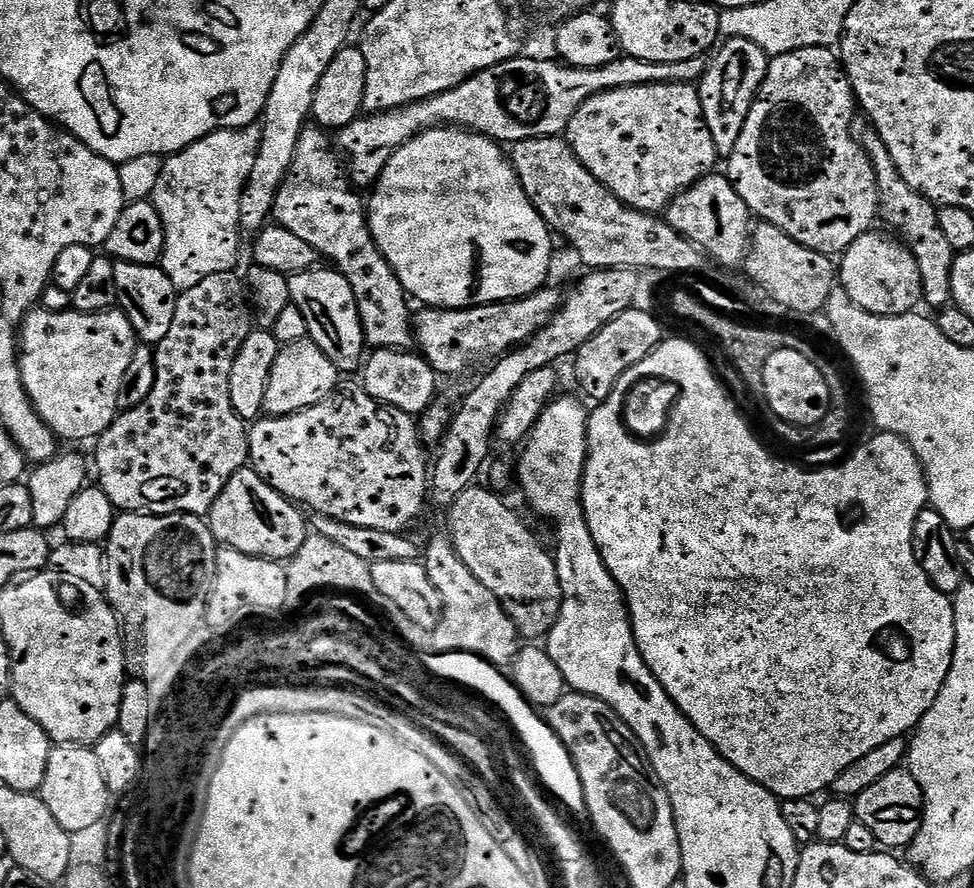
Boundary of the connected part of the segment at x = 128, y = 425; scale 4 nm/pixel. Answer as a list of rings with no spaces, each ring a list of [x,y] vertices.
[[[235,271],[210,274],[210,278],[198,282],[198,286],[190,286],[190,290],[177,295],[174,323],[170,326],[170,334],[166,334],[166,338],[162,338],[162,342],[155,345],[154,348],[156,354],[154,390],[150,390],[146,402],[133,408],[123,409],[112,421],[111,426],[95,441],[96,464],[94,460],[94,472],[95,475],[96,472],[100,475],[98,487],[103,490],[106,498],[110,498],[112,505],[121,513],[142,512],[149,516],[169,516],[185,512],[191,516],[203,517],[214,506],[218,494],[222,494],[226,482],[230,482],[230,478],[234,478],[237,470],[249,463],[248,428],[245,420],[234,410],[234,402],[230,398],[230,374],[234,370],[234,358],[238,358],[238,350],[242,350],[242,342],[246,342],[246,338],[254,330],[254,317],[245,281],[241,277],[239,280],[236,275]]]

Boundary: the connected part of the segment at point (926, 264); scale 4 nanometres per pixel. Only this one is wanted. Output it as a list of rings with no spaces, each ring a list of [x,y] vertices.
[[[874,130],[859,133],[858,139],[864,153],[870,158],[872,169],[876,175],[878,190],[878,216],[885,220],[898,237],[901,244],[910,250],[910,254],[918,262],[918,274],[922,278],[922,300],[932,310],[947,308],[952,304],[952,267],[957,253],[950,246],[950,241],[938,227],[937,205],[926,199],[902,174],[898,174],[898,166],[894,166],[894,158],[890,158],[890,150],[886,150],[886,142]]]

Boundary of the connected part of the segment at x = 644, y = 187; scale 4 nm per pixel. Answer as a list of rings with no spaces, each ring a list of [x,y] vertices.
[[[647,84],[630,86],[592,96],[570,118],[566,133],[578,162],[602,182],[622,203],[639,212],[660,214],[679,192],[697,184],[718,163],[714,138],[702,118],[699,91],[691,84]]]

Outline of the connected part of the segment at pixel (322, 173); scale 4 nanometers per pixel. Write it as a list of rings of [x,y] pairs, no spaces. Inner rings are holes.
[[[319,126],[304,127],[298,138],[298,150],[294,154],[292,171],[285,178],[284,185],[280,187],[280,192],[276,196],[271,219],[286,230],[290,230],[290,234],[298,234],[298,238],[314,246],[314,250],[319,252],[325,261],[331,262],[336,271],[348,279],[360,311],[364,343],[369,349],[411,349],[414,344],[414,316],[411,311],[408,313],[409,297],[405,293],[402,282],[394,274],[390,262],[386,262],[382,250],[378,250],[374,242],[374,234],[368,225],[365,197],[359,196],[361,193],[346,175],[341,153],[334,147],[333,141],[332,144],[328,141],[328,136],[329,133]]]

